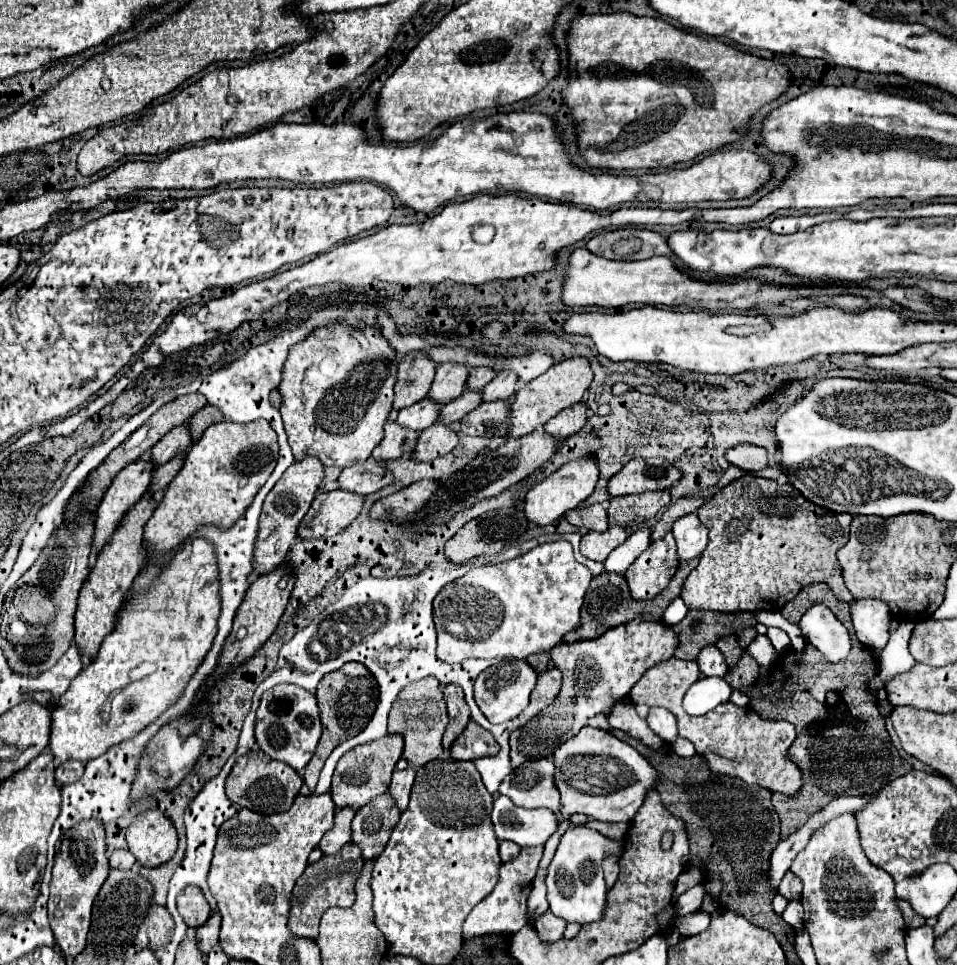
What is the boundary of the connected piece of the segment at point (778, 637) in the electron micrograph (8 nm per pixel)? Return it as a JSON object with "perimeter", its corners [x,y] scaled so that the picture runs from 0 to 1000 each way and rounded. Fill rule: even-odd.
{"perimeter":[[[801,651],[801,659],[804,659],[806,667],[808,667],[814,676],[818,676],[818,674],[822,674],[822,672],[827,669],[827,663],[824,663],[822,655],[818,655],[816,651]]]}

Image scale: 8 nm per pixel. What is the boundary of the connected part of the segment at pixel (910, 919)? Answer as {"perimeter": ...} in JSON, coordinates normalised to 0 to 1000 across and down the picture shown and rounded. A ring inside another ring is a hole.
{"perimeter":[[[937,931],[937,939],[939,939],[941,947],[944,947],[944,953],[946,953],[946,960],[948,960],[948,962],[960,962],[960,960],[967,958],[967,953],[954,945],[954,941],[950,939],[950,935]]]}

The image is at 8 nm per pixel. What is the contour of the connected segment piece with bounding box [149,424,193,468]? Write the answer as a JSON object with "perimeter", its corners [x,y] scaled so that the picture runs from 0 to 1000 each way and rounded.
{"perimeter":[[[191,439],[191,441],[185,441],[185,444],[177,446],[177,448],[172,450],[172,454],[170,454],[164,462],[158,464],[156,477],[158,477],[160,483],[164,485],[164,483],[177,479],[179,475],[183,475],[185,470],[193,468],[200,460],[202,460],[202,456],[200,456],[200,452],[197,452],[195,441],[193,441],[193,439]]]}

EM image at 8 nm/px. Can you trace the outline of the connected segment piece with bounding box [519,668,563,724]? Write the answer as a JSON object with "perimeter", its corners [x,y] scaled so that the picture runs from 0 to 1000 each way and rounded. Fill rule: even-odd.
{"perimeter":[[[576,692],[572,696],[565,696],[565,705],[561,705],[561,713],[557,713],[557,721],[555,721],[553,734],[549,734],[549,738],[544,738],[542,748],[551,750],[567,734],[572,734],[574,730],[578,730],[578,725],[582,723],[582,719],[586,715],[586,707],[588,707],[586,694]]]}

